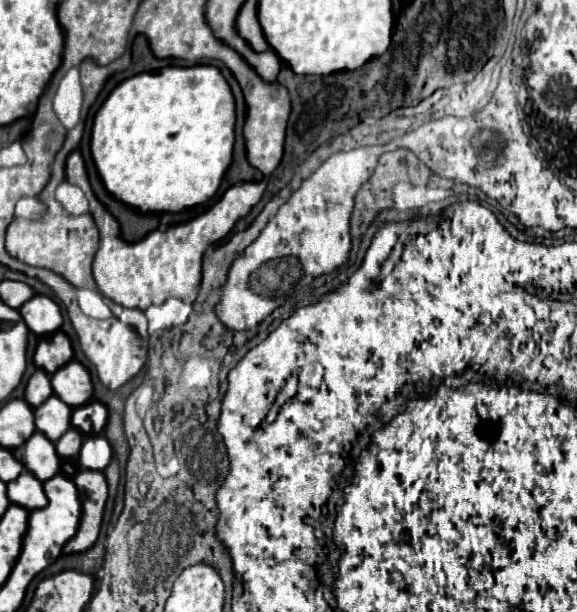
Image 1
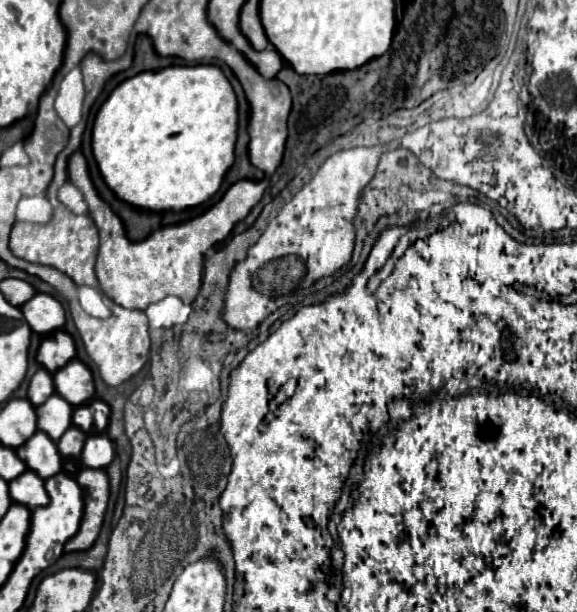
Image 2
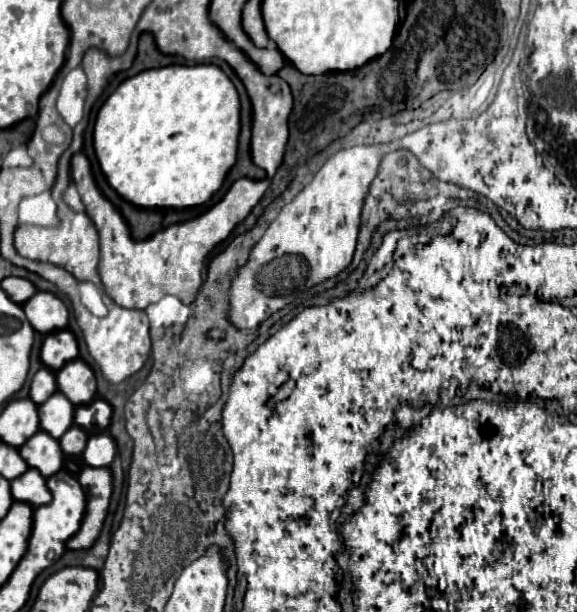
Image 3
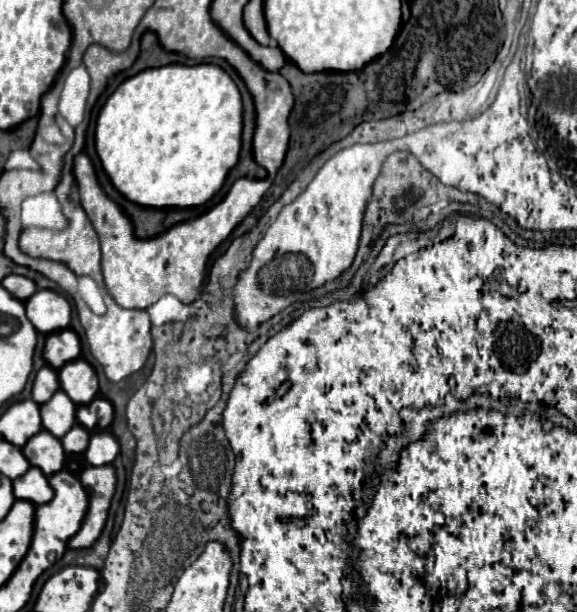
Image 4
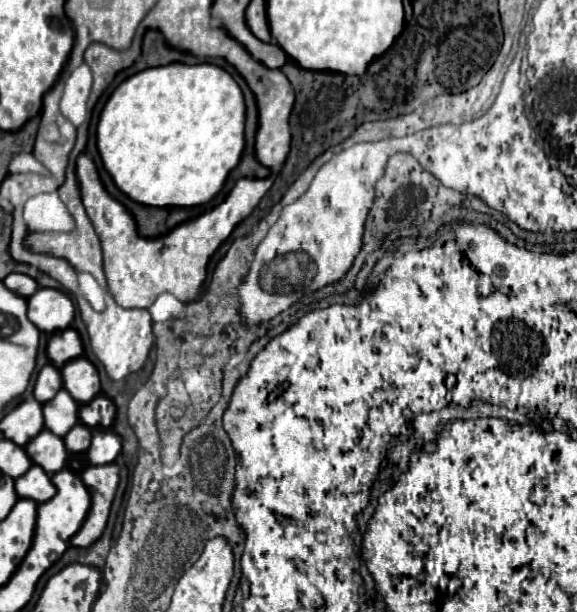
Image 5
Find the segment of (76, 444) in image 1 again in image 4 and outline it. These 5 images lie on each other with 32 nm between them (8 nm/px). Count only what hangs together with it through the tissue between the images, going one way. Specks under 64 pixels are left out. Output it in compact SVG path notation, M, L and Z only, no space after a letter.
M76 424L64 438L62 438L62 444L64 444L64 450L70 452L70 454L80 454L84 452L84 448L88 448L88 440L90 440L90 432Z

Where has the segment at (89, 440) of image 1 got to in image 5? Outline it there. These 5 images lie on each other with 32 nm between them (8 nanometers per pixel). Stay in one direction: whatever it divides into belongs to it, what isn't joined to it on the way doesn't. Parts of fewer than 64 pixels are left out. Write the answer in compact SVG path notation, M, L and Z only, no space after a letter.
M100 430L94 434L88 448L88 458L92 464L110 464L122 450L122 436L114 430Z

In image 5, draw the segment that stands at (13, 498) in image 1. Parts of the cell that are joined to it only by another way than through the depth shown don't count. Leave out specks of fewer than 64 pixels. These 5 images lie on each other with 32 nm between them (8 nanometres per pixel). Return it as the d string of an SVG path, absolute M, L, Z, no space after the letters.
M34 464L24 476L16 478L16 492L20 498L30 498L30 500L42 504L56 494L56 486L52 484L52 480L44 472L44 468Z

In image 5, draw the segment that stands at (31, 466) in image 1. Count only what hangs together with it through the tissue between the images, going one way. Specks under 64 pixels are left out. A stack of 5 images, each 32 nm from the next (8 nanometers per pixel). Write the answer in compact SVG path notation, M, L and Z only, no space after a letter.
M46 428L26 444L26 452L34 464L40 464L48 474L56 474L68 460L64 440Z

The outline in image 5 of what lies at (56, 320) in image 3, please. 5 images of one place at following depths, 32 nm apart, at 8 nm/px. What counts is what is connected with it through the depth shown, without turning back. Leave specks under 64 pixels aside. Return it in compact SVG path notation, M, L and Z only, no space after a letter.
M40 288L28 298L28 318L42 332L56 332L74 320L74 302L54 288Z

